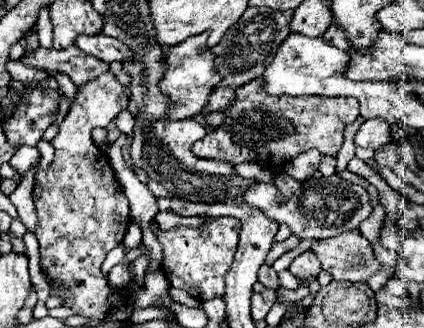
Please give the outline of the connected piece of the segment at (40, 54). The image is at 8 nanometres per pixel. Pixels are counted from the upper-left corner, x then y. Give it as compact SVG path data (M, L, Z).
M70 45L66 49L38 47L36 51L26 51L26 55L20 57L20 63L28 67L38 67L50 77L54 77L56 73L64 73L78 87L108 71L108 63L92 55L84 55L76 45Z

